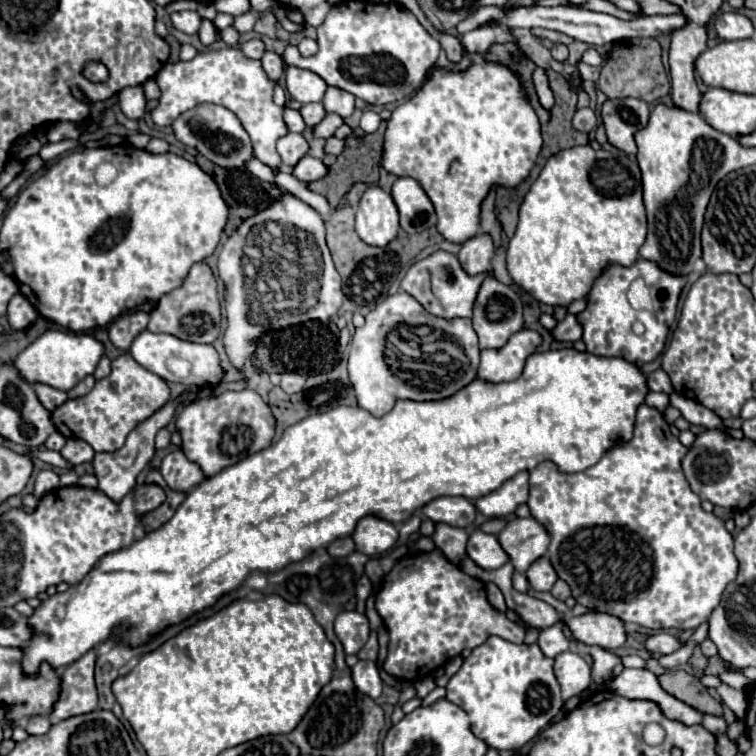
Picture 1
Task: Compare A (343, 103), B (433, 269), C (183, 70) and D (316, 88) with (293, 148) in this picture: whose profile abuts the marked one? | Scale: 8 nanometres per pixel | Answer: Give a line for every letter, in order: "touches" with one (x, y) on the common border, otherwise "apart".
A: apart
B: apart
C: touches (276, 149)
D: apart

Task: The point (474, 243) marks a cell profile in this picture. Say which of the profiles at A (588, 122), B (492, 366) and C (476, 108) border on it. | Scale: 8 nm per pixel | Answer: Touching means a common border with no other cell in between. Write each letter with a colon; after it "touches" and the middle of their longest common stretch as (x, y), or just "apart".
A: apart
B: apart
C: touches (469, 238)

